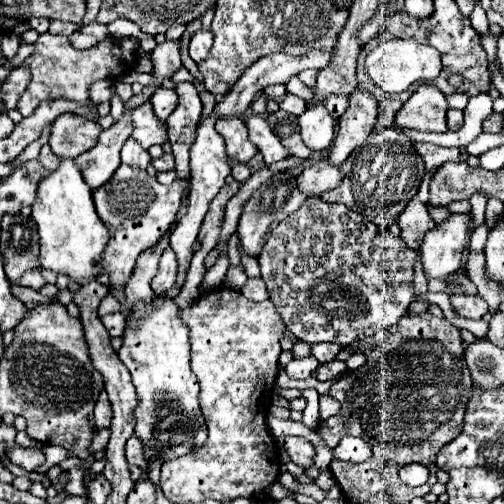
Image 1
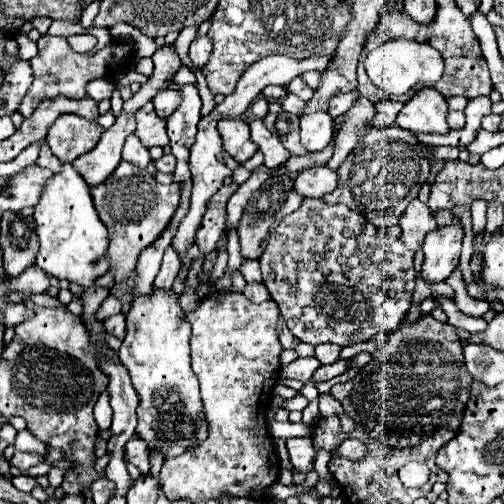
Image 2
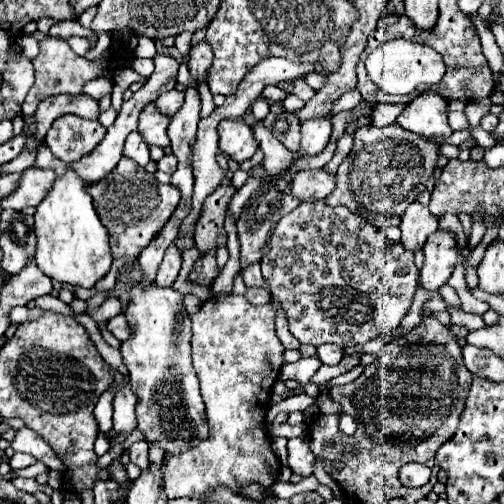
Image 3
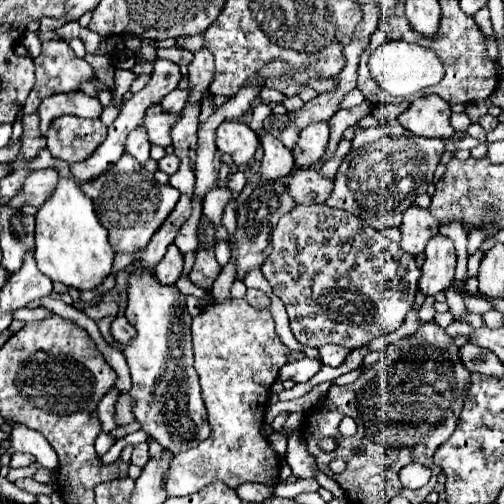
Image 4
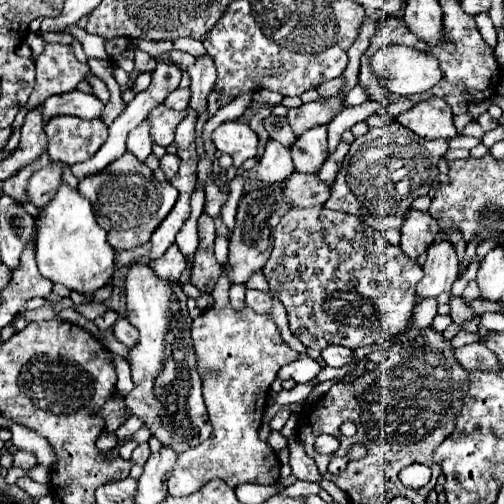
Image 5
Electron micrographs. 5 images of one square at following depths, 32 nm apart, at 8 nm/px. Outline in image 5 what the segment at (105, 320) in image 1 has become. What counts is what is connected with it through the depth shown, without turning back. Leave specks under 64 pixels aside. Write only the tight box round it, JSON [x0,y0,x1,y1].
[112,318,138,348]

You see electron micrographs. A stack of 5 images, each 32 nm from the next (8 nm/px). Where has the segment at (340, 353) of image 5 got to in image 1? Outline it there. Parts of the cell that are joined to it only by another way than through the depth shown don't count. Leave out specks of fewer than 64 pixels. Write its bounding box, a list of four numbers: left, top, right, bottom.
[310,342,342,364]

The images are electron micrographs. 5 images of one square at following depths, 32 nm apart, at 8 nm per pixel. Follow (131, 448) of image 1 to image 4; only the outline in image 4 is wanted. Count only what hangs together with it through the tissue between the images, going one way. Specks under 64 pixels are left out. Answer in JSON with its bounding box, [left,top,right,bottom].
[132,442,148,468]

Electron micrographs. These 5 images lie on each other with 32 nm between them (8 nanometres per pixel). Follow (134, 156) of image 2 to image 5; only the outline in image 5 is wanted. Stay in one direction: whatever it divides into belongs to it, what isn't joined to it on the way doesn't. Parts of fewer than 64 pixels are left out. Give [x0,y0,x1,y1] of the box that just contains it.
[126,120,152,162]

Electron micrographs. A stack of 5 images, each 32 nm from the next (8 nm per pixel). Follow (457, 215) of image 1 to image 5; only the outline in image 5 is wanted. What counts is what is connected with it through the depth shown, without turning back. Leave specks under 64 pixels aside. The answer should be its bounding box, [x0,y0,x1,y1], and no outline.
[416,240,456,298]

